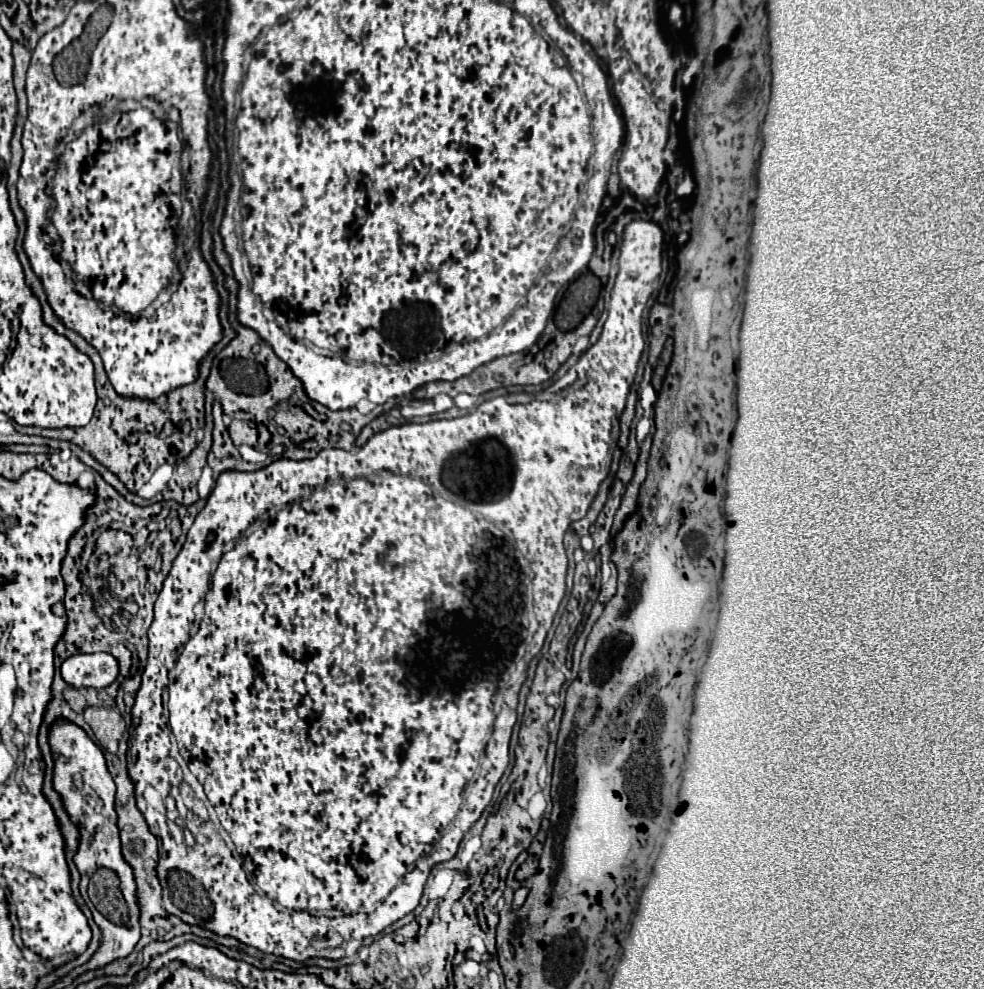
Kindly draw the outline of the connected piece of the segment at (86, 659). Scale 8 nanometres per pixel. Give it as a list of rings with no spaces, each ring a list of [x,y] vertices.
[[[107,652],[75,654],[61,664],[61,678],[69,685],[107,688],[119,674],[119,662]]]

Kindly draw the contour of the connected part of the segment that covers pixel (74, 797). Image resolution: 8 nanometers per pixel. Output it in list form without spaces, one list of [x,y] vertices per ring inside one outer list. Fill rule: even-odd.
[[[55,720],[51,726],[53,742],[53,788],[63,798],[65,812],[69,814],[71,822],[79,826],[79,848],[73,856],[73,862],[81,874],[79,890],[85,900],[85,904],[91,904],[87,896],[87,884],[91,874],[97,868],[109,868],[119,878],[121,896],[127,906],[127,914],[121,922],[113,924],[105,918],[105,928],[139,928],[139,906],[137,906],[137,886],[131,872],[131,866],[123,860],[121,854],[121,842],[119,842],[119,828],[117,828],[117,814],[115,814],[115,782],[109,776],[109,770],[105,766],[105,758],[101,748],[85,734],[85,730],[69,720]]]

